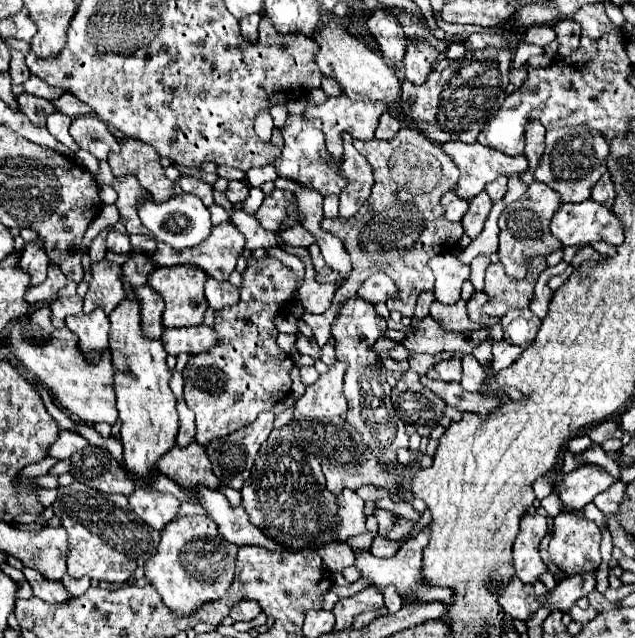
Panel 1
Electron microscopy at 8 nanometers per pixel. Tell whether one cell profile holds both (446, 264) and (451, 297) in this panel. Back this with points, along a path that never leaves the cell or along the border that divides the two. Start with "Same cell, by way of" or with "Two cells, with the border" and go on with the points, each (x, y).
Same cell, by way of (447, 281)

